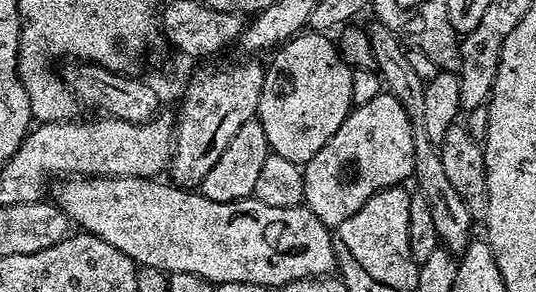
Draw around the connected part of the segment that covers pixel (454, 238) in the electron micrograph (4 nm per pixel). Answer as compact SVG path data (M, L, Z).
M369 21L365 25L367 39L370 40L372 61L375 64L377 73L381 77L383 85L387 91L395 96L402 108L406 109L407 119L410 120L411 135L414 141L414 164L413 179L416 182L415 189L424 197L426 204L430 204L430 214L434 219L434 228L440 237L440 246L448 250L451 254L461 255L468 247L472 234L472 221L474 215L466 208L462 196L454 192L454 187L450 185L450 180L446 175L446 168L442 165L439 149L430 140L426 131L426 120L424 119L425 100L424 82L415 75L414 68L410 65L408 53L401 42L401 39L381 22Z

